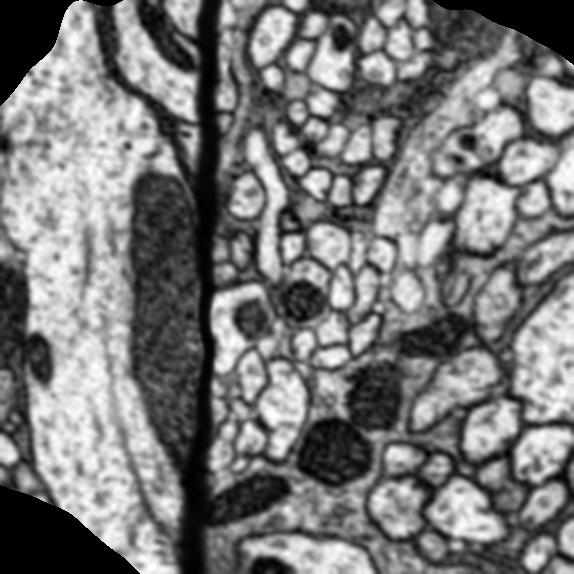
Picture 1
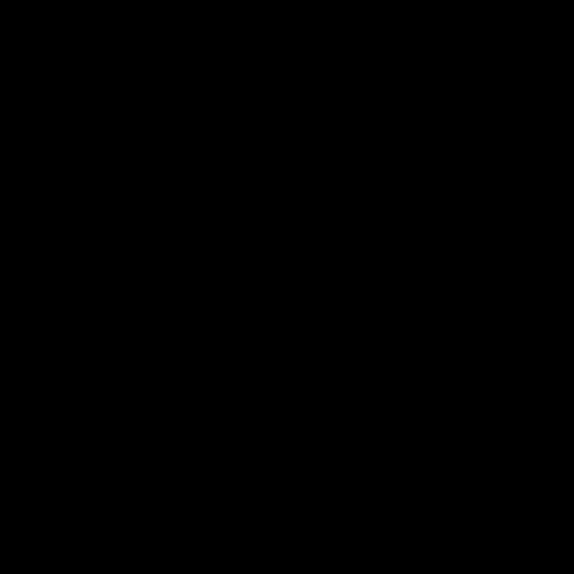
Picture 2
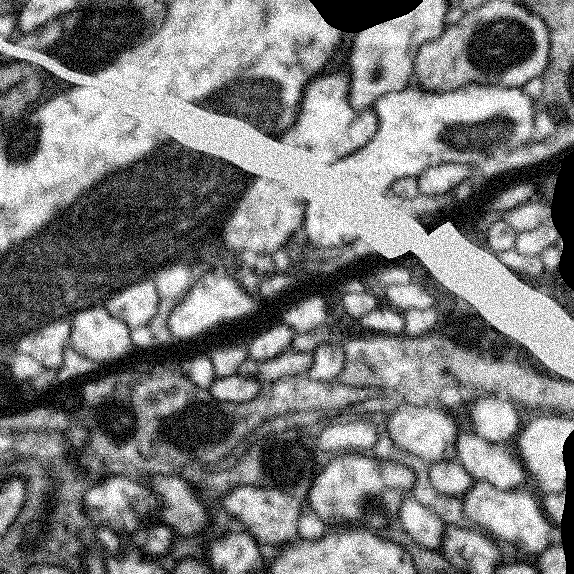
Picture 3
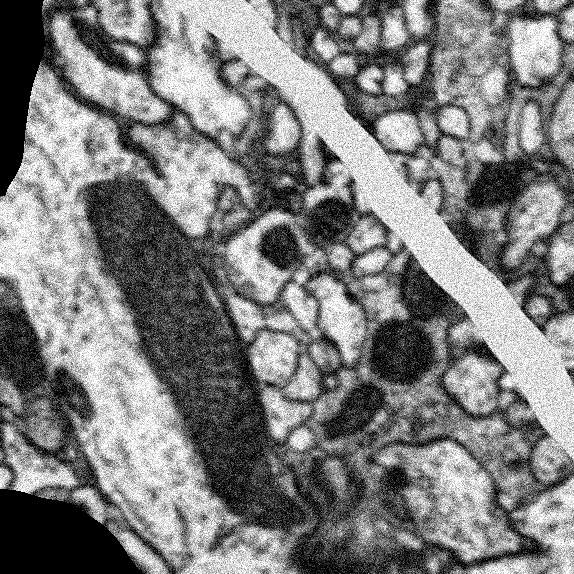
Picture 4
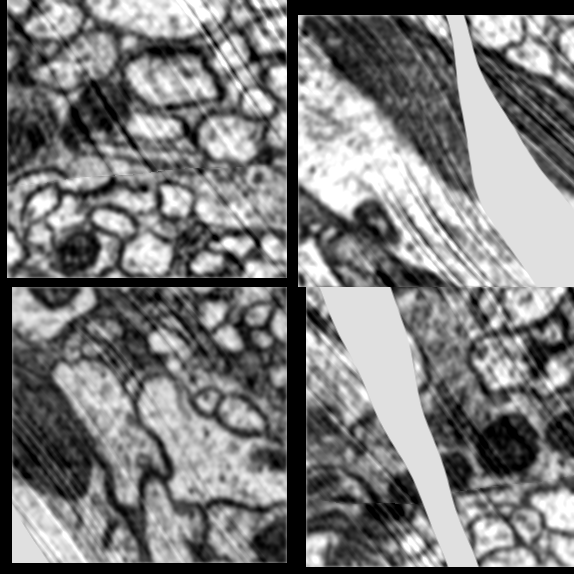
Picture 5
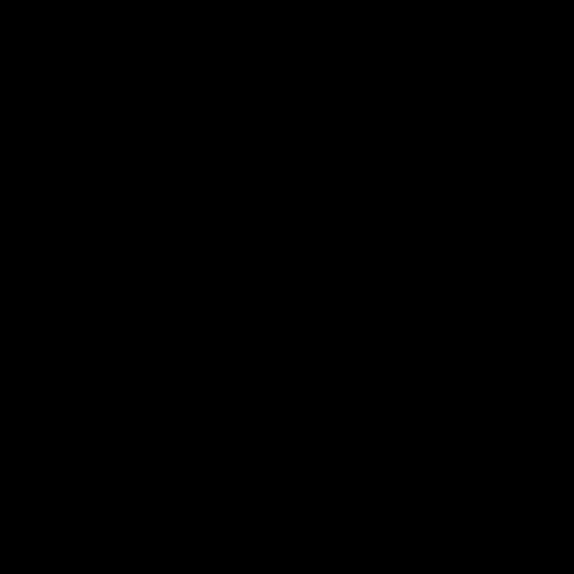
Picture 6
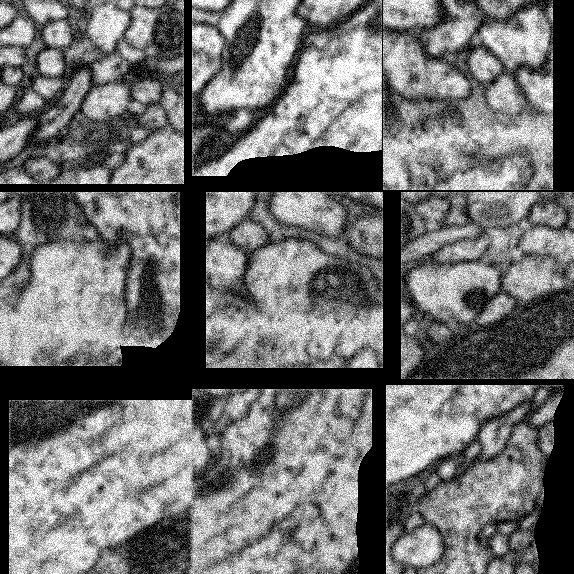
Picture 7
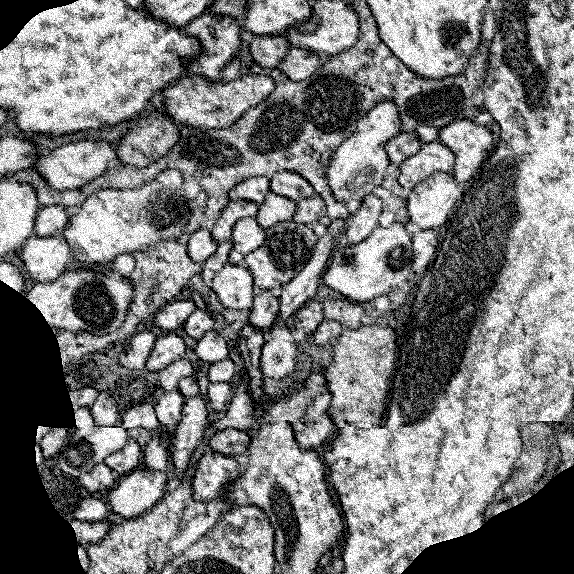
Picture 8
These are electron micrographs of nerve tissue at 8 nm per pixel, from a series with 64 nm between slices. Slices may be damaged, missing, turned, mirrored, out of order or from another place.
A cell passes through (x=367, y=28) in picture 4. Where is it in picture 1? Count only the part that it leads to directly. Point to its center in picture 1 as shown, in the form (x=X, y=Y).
(x=330, y=146)

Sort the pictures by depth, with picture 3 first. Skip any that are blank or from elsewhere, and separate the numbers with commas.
3, 5, 4, 1, 8, 7

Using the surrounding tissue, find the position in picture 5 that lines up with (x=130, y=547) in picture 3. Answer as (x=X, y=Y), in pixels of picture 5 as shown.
(x=529, y=312)

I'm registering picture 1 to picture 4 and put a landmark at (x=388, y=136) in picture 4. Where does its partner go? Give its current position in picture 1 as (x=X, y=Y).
(x=317, y=245)

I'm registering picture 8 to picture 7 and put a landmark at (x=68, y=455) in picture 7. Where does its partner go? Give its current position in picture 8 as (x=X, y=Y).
(x=475, y=371)

